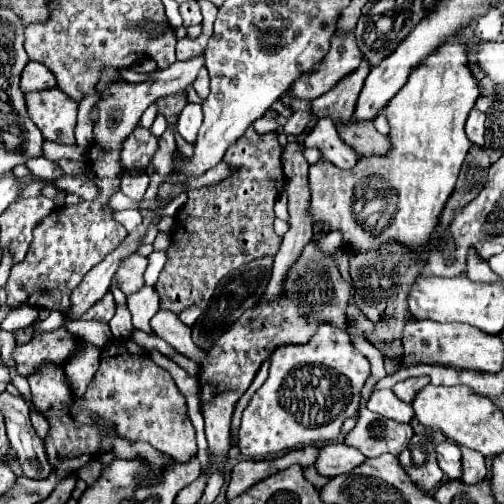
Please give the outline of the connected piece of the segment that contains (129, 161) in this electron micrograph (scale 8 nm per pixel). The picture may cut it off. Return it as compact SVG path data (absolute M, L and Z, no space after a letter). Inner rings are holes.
M140 126L134 128L134 132L126 138L122 148L122 166L124 170L146 170L150 164L154 152L158 148L158 138L150 134L150 130L144 130Z

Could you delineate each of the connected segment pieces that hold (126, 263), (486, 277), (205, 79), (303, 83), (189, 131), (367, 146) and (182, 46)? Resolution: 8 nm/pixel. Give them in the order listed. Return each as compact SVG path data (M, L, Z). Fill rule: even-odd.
M132 254L126 260L122 260L118 272L114 274L112 284L118 286L126 296L138 292L144 286L144 270L148 266L148 258L140 254Z
M470 250L470 254L468 254L468 278L476 280L476 282L490 282L490 284L502 282L498 276L494 276L488 262L484 262L474 250Z
M204 66L196 78L196 92L204 100L210 93L210 78L207 68Z
M334 34L330 38L330 50L322 58L320 64L310 68L310 72L302 74L292 86L290 94L302 100L314 100L324 92L332 90L344 76L354 72L362 62L362 54L358 50L354 34L348 36Z
M186 104L186 108L180 114L180 120L178 120L178 128L176 130L180 132L180 136L186 142L194 144L200 124L202 124L202 108L200 108L200 104Z
M352 118L348 124L338 124L336 128L340 138L362 156L386 156L390 152L390 138L380 134L370 122L356 122Z
M204 18L204 22L202 22L204 30L202 30L202 34L196 40L192 40L192 38L180 38L178 40L178 46L176 46L176 58L178 60L194 58L194 56L200 56L204 52L206 42L208 42L208 36L212 34L212 28L206 28L206 24L210 24L210 22Z

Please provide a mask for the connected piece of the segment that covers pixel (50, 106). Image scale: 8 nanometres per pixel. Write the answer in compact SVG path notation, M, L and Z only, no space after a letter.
M54 88L46 92L30 92L26 94L26 106L32 122L46 140L56 144L76 144L74 126L78 104L62 90Z

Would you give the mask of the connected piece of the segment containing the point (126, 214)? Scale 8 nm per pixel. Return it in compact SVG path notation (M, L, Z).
M122 210L122 212L116 212L116 220L130 232L142 222L142 214L138 210Z

